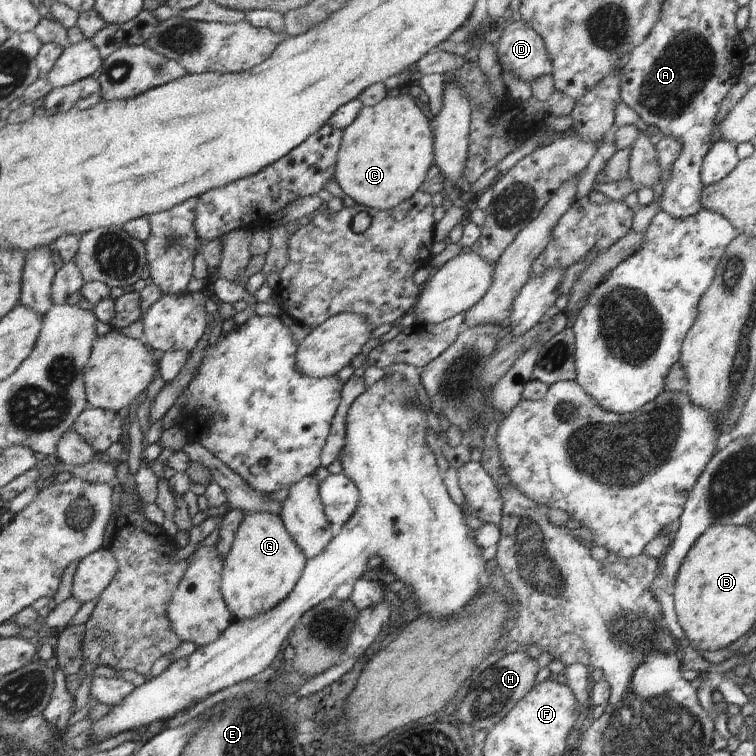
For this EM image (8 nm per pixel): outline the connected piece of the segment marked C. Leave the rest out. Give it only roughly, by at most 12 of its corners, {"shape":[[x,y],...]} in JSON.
{"shape":[[403,89],[343,131],[335,180],[356,203],[409,200],[436,164]]}

